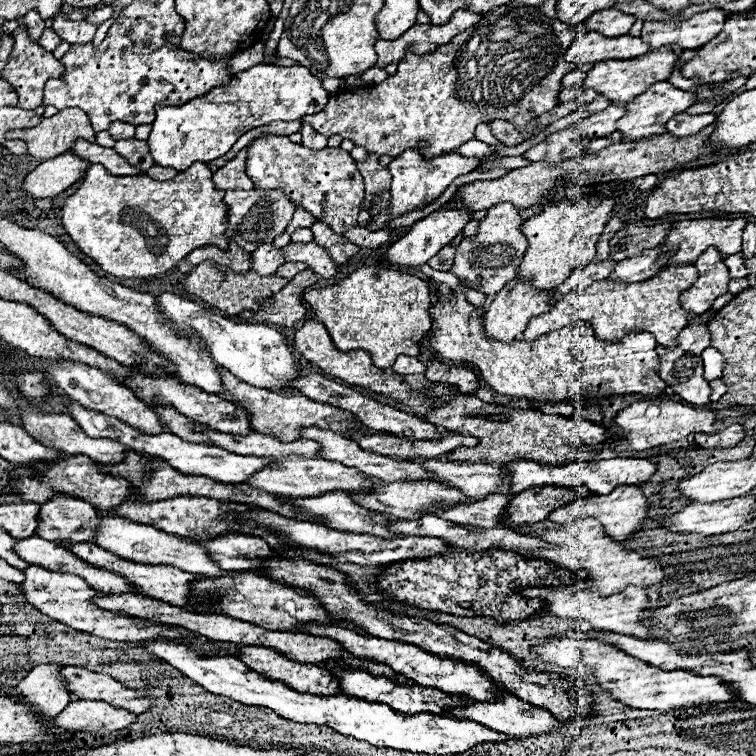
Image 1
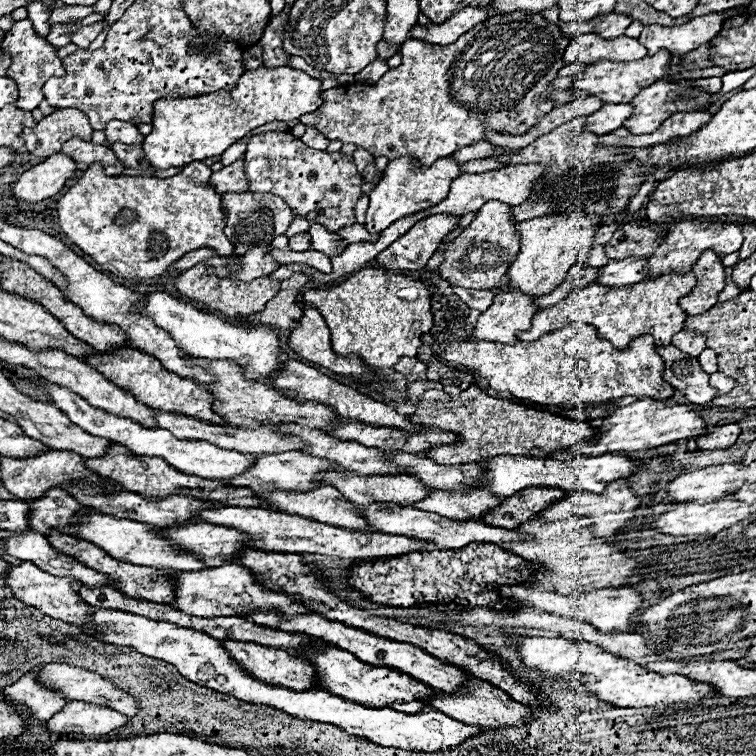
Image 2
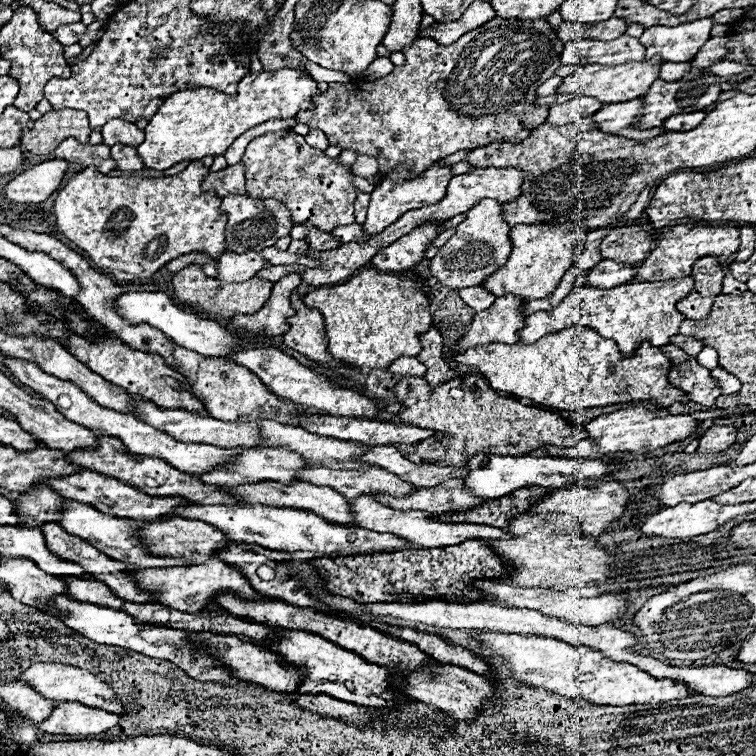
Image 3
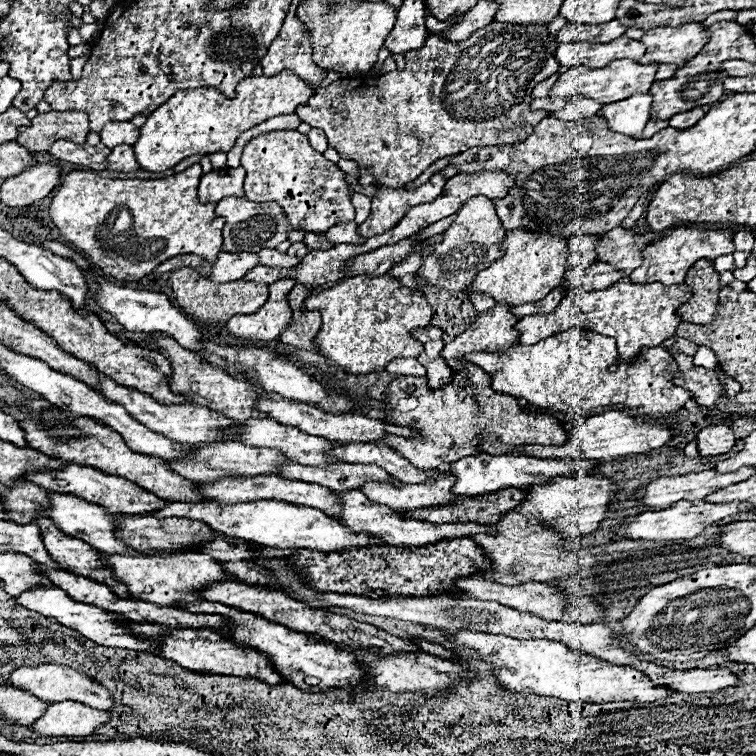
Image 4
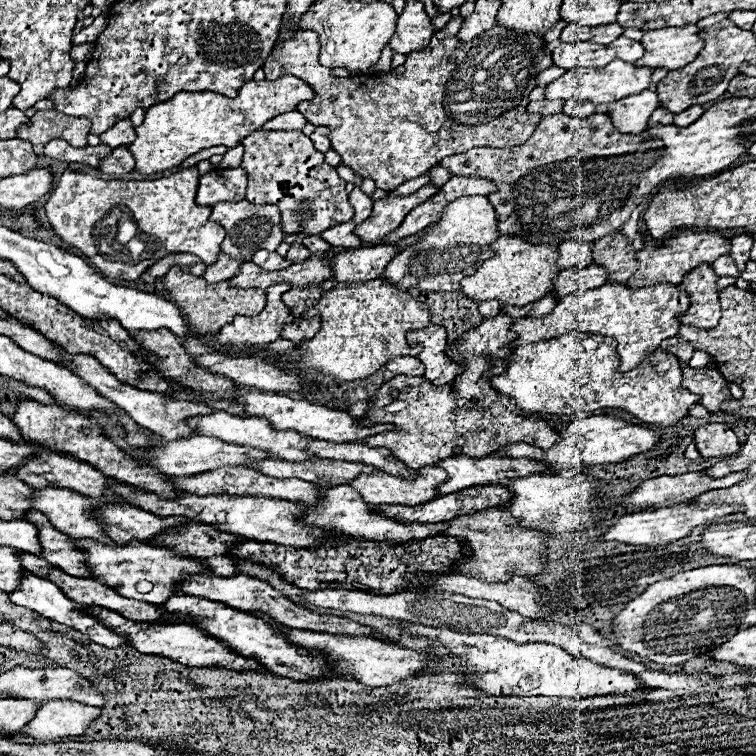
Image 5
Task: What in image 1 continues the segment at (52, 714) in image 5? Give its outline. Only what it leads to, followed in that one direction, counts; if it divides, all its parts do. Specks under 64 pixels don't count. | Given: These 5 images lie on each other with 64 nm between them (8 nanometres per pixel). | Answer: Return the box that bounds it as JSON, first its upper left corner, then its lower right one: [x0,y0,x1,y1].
[54,700,138,734]

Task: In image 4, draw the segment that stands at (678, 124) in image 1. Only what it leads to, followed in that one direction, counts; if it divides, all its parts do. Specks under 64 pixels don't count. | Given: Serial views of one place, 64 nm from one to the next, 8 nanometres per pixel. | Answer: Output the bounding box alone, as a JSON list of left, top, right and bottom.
[668,108,704,130]

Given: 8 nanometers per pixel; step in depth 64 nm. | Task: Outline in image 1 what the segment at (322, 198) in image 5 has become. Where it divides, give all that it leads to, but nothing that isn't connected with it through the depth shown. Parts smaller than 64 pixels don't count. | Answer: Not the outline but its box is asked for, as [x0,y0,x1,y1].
[246,134,364,232]

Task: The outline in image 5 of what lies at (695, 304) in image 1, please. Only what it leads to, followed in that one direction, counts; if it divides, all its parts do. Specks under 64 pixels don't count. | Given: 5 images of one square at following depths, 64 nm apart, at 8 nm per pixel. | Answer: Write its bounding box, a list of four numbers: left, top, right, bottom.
[680,264,720,330]

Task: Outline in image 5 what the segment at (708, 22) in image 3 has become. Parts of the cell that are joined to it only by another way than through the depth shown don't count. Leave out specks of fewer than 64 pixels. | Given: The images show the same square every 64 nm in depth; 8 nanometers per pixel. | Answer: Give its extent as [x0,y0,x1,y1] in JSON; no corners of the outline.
[636,24,704,70]

